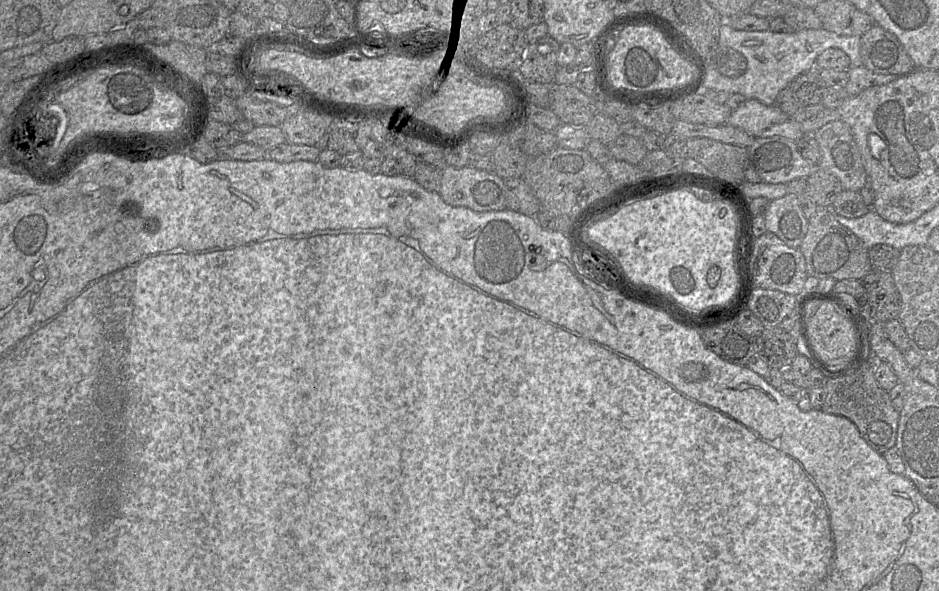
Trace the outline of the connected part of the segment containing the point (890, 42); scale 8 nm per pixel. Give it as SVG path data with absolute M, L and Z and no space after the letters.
M874 25L861 36L861 59L864 67L884 75L906 75L915 66L897 37Z

